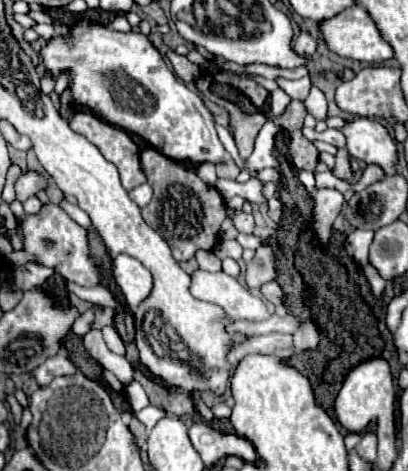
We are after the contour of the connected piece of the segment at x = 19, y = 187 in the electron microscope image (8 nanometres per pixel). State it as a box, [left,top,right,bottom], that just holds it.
[16,170,46,202]

